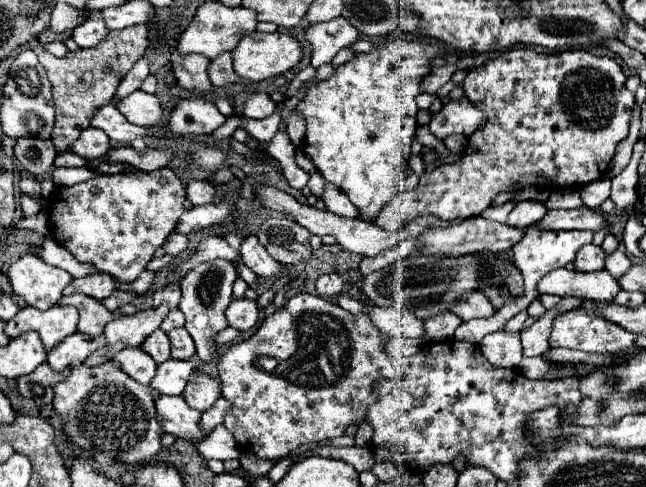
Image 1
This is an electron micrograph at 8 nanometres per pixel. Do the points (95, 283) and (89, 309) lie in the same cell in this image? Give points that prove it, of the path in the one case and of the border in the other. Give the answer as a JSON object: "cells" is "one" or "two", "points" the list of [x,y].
{"cells":"two","points":[[63,296],[70,296],[81,293],[87,296],[91,296],[92,299],[102,301]]}

